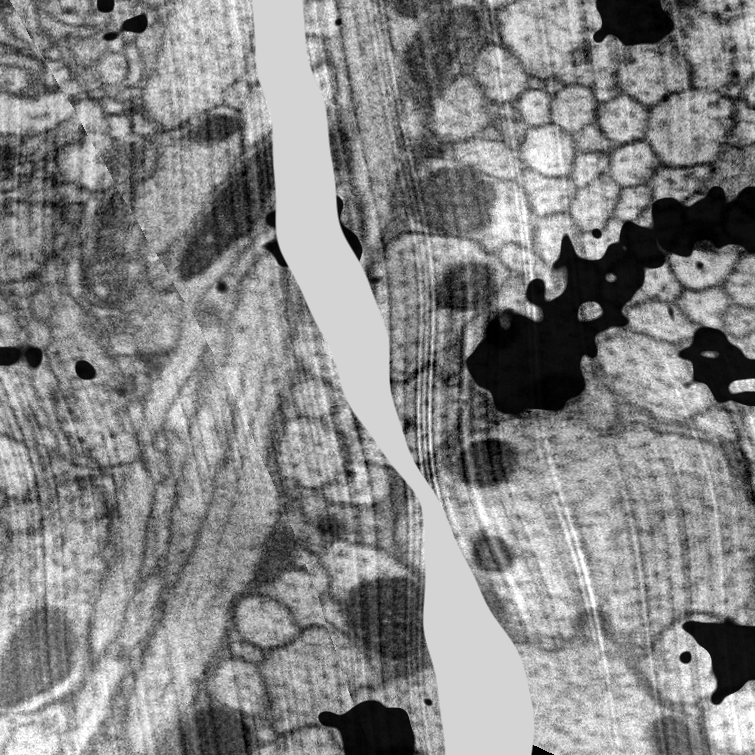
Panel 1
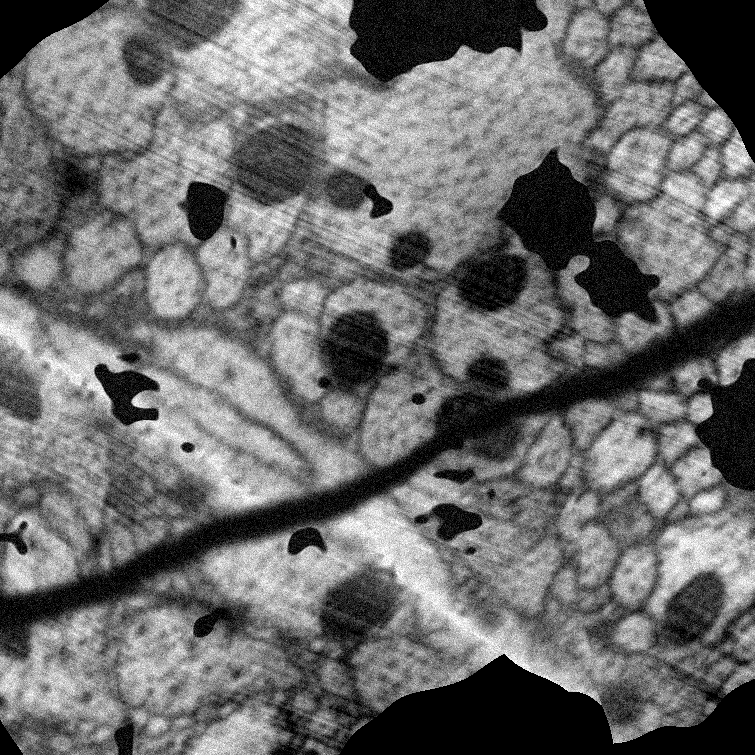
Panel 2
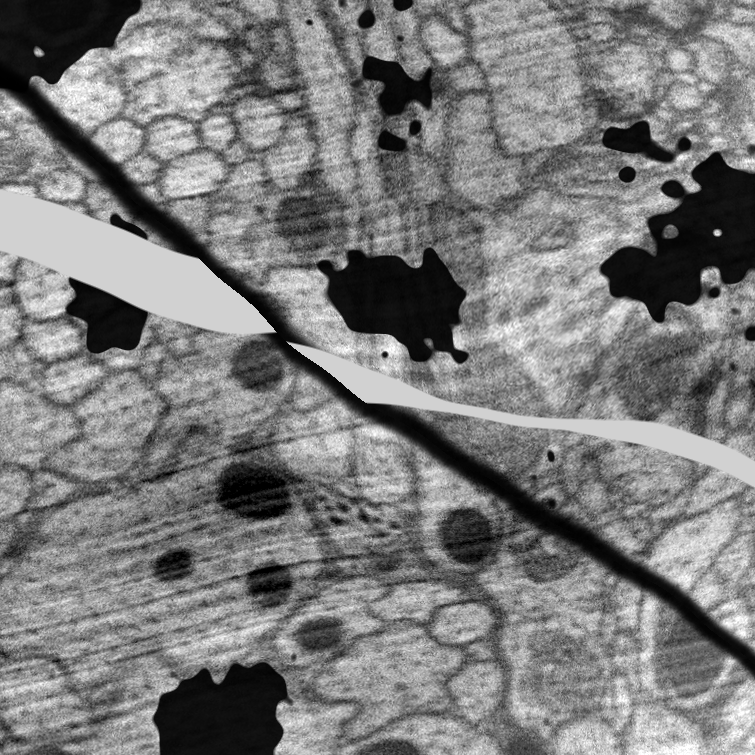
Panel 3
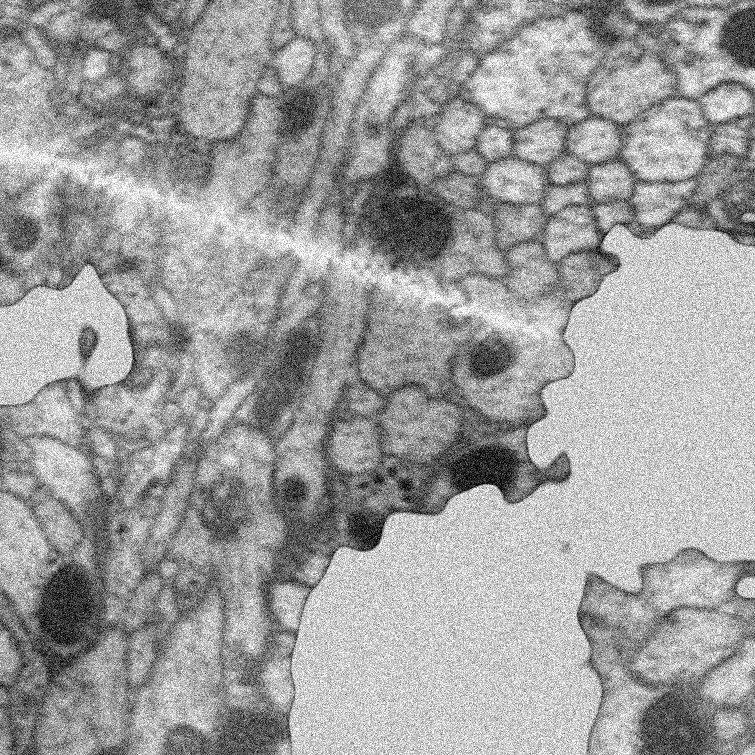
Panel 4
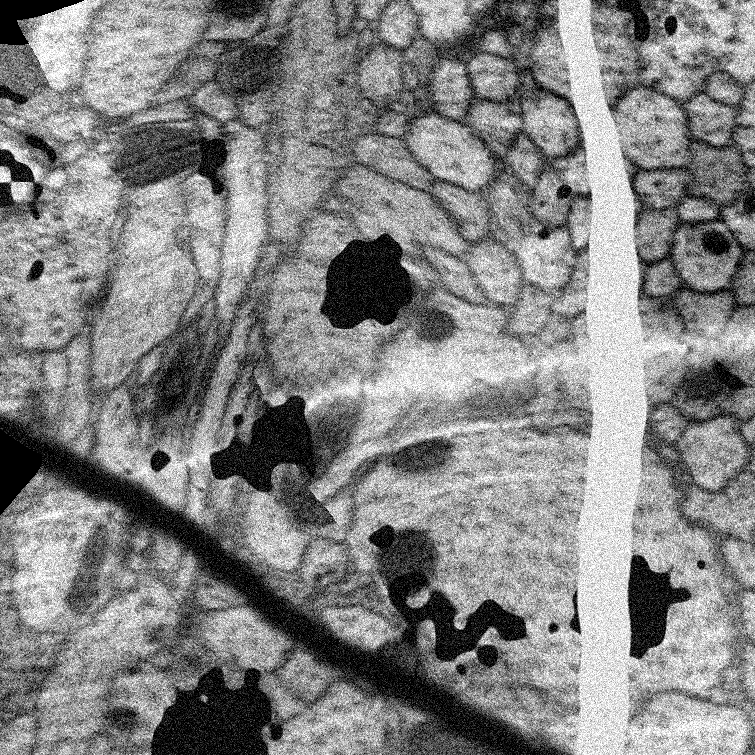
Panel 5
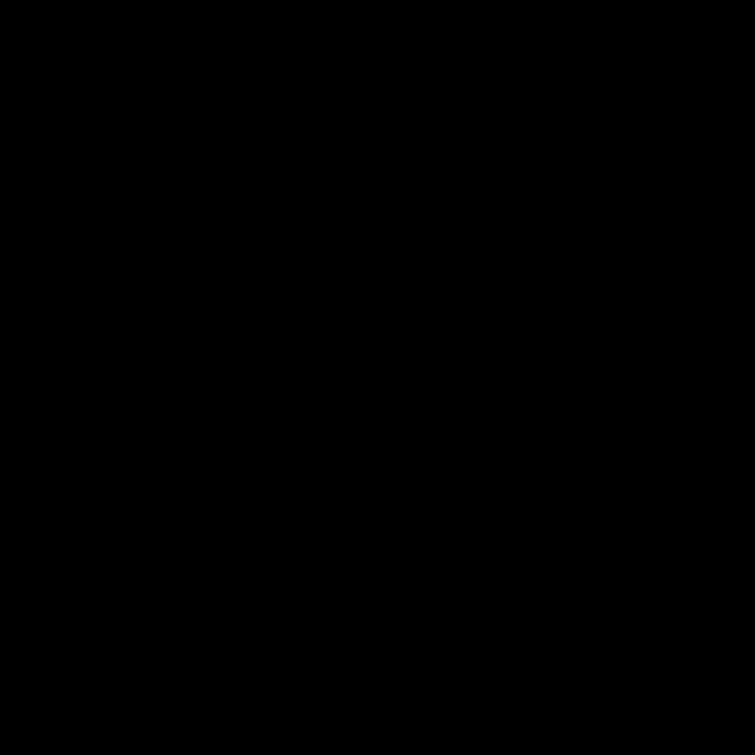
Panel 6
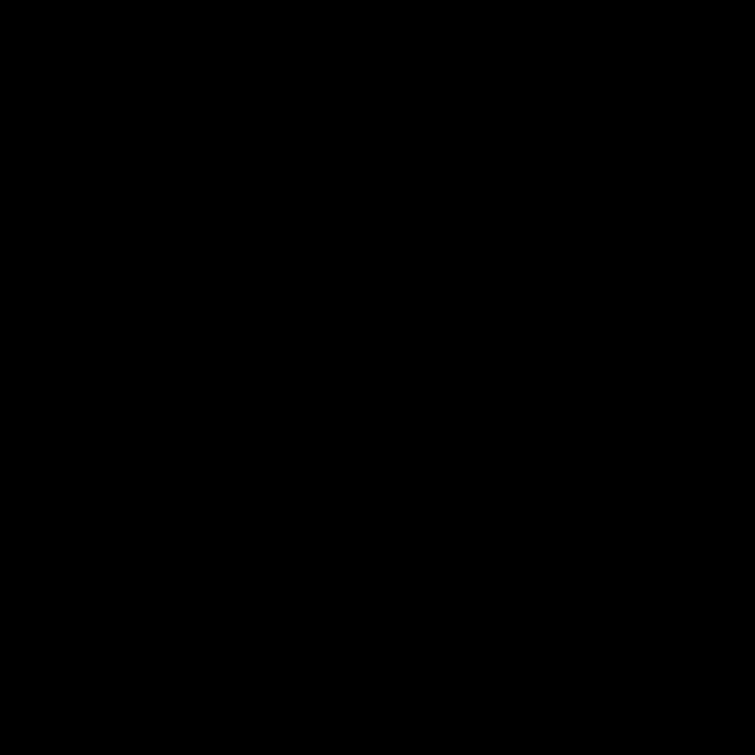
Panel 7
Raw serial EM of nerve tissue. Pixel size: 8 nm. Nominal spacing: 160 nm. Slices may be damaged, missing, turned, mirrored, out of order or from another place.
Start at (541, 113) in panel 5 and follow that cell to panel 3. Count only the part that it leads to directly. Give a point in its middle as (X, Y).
(113, 143)

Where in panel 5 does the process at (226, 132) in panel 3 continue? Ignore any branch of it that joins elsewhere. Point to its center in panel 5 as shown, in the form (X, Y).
(453, 87)

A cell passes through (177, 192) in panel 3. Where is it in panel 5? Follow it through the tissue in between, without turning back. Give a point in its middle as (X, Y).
(441, 147)

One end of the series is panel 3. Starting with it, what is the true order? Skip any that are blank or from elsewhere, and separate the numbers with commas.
3, 4, 1, 2, 5

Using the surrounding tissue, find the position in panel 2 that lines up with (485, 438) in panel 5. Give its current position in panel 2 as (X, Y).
(454, 244)

